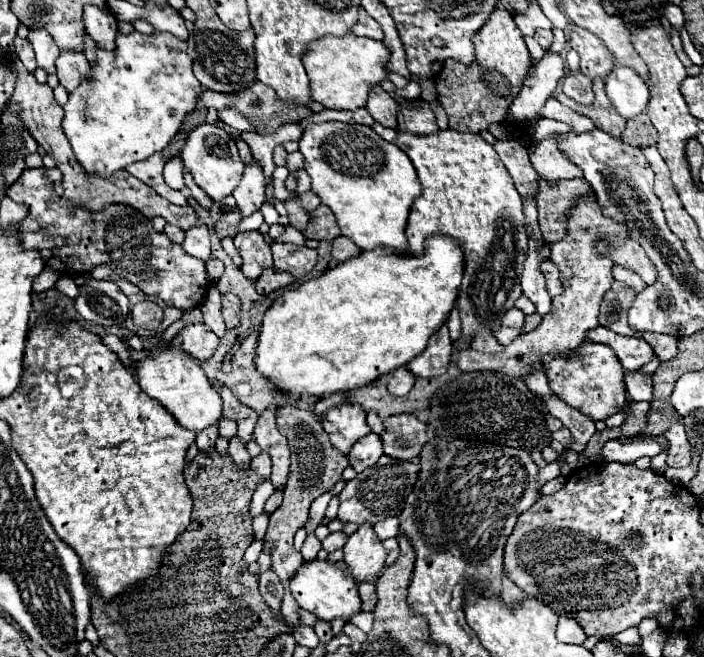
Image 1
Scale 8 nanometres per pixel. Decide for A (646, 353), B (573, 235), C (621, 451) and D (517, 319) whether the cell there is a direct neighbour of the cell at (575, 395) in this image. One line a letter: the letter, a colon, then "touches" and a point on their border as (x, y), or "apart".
A: touches (612, 351)
B: touches (563, 355)
C: apart
D: apart

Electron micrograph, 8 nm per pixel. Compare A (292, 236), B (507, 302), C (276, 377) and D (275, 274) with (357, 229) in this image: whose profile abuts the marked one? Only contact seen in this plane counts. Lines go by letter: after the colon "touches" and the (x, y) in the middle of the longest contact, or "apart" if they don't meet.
A: apart
B: touches (416, 198)
C: touches (386, 249)
D: apart

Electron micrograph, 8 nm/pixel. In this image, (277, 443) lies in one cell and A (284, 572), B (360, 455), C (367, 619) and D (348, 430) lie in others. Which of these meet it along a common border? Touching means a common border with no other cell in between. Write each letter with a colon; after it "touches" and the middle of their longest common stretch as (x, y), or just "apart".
A: touches (288, 447)
B: apart
C: apart
D: apart

